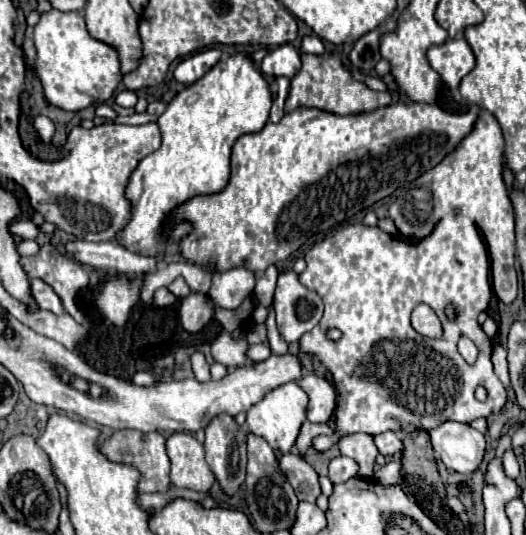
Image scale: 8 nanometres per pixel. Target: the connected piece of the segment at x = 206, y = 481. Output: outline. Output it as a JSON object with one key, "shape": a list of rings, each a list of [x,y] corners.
{"shape":[[[174,433],[166,441],[168,457],[172,461],[170,481],[176,487],[206,493],[214,483],[212,469],[204,459],[204,447],[190,433]]]}

